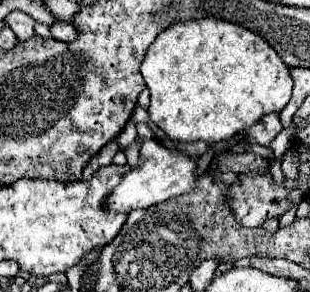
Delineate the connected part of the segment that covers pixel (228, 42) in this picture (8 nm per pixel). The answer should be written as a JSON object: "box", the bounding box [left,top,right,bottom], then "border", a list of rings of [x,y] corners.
{"box":[140,18,292,142],"border":[[[218,18],[174,24],[148,48],[140,72],[150,90],[150,120],[170,140],[222,142],[252,126],[262,114],[280,112],[292,92],[290,68],[258,34]]]}

